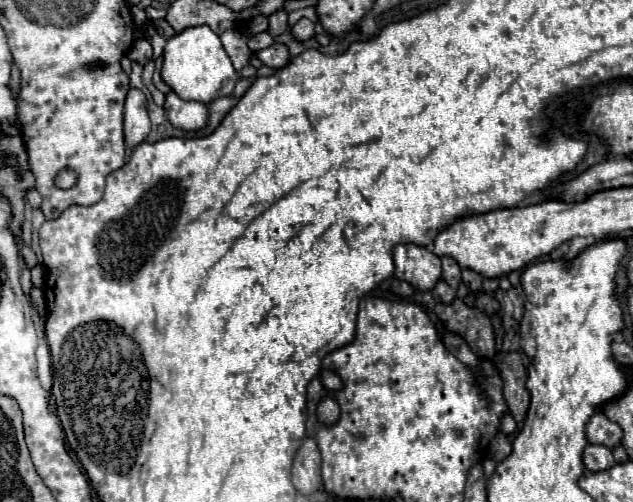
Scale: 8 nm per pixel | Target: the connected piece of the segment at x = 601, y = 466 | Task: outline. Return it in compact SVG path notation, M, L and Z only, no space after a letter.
M587 444L585 452L583 452L583 462L585 462L585 468L589 472L605 470L605 468L609 468L609 466L615 464L611 450L605 448L605 446L601 446L601 444Z

